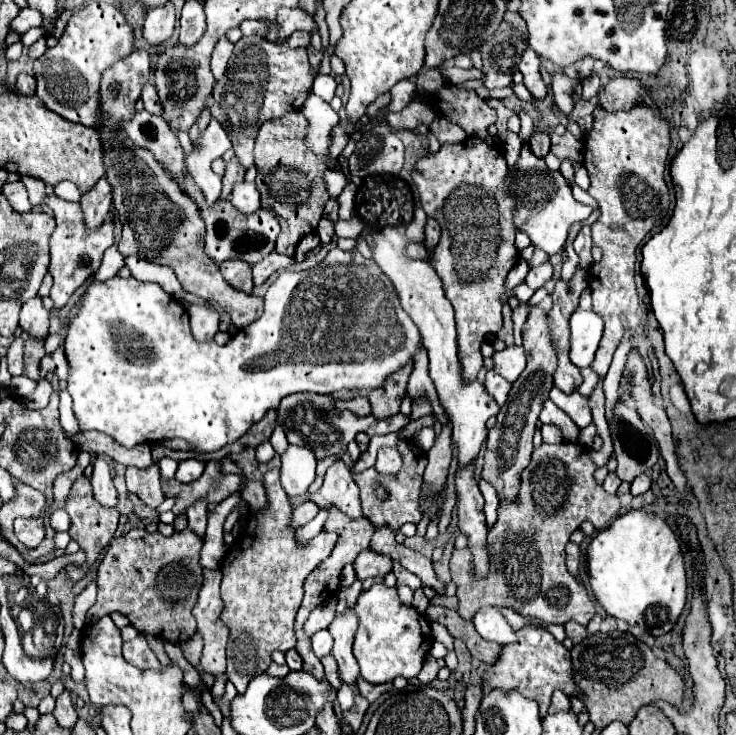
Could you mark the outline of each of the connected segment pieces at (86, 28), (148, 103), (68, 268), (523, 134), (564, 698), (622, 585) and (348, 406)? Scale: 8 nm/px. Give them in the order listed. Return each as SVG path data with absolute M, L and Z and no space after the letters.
M91 2L73 12L67 30L53 48L33 62L33 78L37 80L37 96L43 104L65 120L99 128L99 82L103 70L113 62L129 56L135 44L135 30L125 16L107 2Z
M149 82L143 86L143 94L141 94L141 100L145 102L145 110L151 112L151 114L161 114L161 104L159 104L159 96L157 96L157 90L155 86Z
M49 194L45 198L45 204L53 210L53 216L55 216L55 222L57 222L57 228L55 228L53 236L51 236L49 274L55 280L55 284L51 288L51 298L55 302L55 308L63 308L69 302L71 294L99 270L103 252L113 244L115 218L109 212L105 222L99 228L91 230L91 228L87 228L85 218L83 218L83 210L81 210L81 206L77 202L67 202L67 200L61 200L61 198Z
M524 108L520 110L518 116L521 121L521 129L519 135L521 137L522 142L528 142L530 139L530 135L534 131L533 121Z
M555 690L553 692L553 702L551 702L551 708L549 712L559 712L559 710L569 710L571 704L569 704L569 696L563 694L563 690Z
M631 510L615 518L615 522L607 530L601 530L591 540L587 548L587 568L589 568L589 582L593 594L607 610L607 614L615 618L623 618L631 626L639 626L647 630L651 636L667 634L677 624L687 604L687 574L685 574L681 546L669 524L657 514L645 510Z
M367 398L337 400L337 402L335 402L335 408L337 408L339 412L343 412L343 410L351 410L353 414L359 414L359 416L367 416L367 414L371 414L371 406L369 406Z

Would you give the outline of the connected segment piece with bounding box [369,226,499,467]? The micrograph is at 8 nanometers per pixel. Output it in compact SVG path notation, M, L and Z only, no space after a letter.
M389 226L389 238L385 238L385 228L383 230L369 230L369 236L373 238L373 260L379 264L379 268L391 278L395 290L399 292L399 300L403 310L411 316L411 320L417 324L423 346L429 352L429 376L435 382L441 406L445 408L449 422L452 426L452 441L458 449L458 467L471 464L483 440L487 438L487 428L485 422L491 416L499 414L497 402L487 394L485 386L479 382L475 384L463 378L463 368L459 362L459 346L457 346L457 332L455 332L455 320L453 320L453 306L447 300L441 280L433 266L423 260L413 260L407 256L407 244L409 238L405 236L405 228L393 228Z

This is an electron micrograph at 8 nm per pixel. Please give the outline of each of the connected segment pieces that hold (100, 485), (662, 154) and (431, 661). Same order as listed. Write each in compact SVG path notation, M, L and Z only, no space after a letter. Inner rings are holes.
M97 456L95 464L93 464L91 486L93 486L93 496L95 496L105 508L117 506L117 492L115 492L115 486L113 486L111 470L109 470L109 464L107 464L107 460L105 460L103 456Z
M597 104L593 118L593 130L585 134L583 166L591 178L589 196L597 200L601 210L599 220L591 228L593 246L603 250L603 258L587 272L593 308L605 320L605 332L591 364L603 380L625 330L629 330L633 338L637 326L641 324L641 300L635 288L635 250L669 212L669 190L663 178L669 150L669 124L663 118L657 118L647 106L609 114ZM623 318L627 320L627 326L623 324Z
M427 656L427 658L425 658L425 664L423 664L423 670L421 670L419 676L417 676L419 682L421 682L421 684L429 684L431 680L435 680L441 666L443 666L443 660L435 660L433 656Z

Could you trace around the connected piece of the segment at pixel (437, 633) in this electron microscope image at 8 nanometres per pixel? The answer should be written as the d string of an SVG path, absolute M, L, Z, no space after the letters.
M431 624L431 628L433 628L433 638L435 638L437 642L445 644L447 650L451 650L451 648L453 648L453 636L447 632L447 628L441 626L441 624Z

